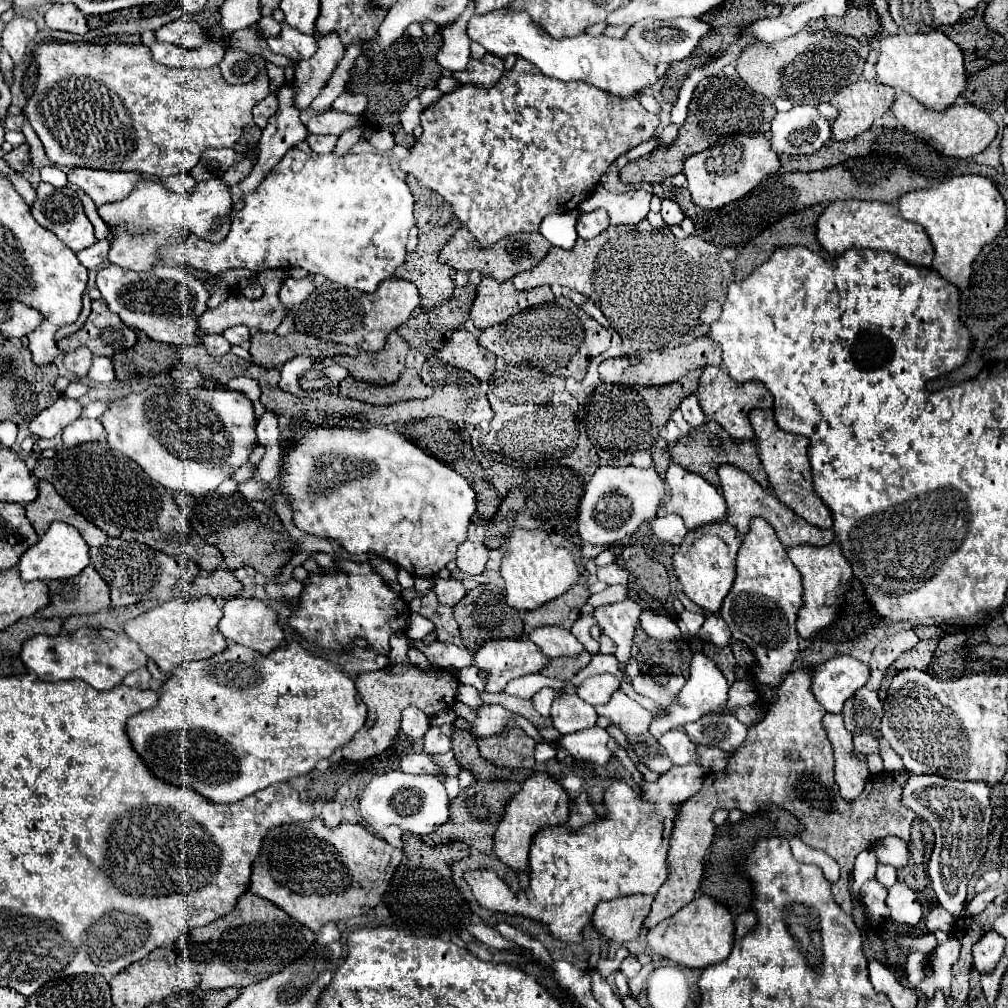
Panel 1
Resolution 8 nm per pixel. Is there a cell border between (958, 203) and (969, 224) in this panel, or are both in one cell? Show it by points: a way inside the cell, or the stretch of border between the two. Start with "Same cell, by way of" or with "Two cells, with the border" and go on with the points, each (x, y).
Same cell, by way of (962, 225)

